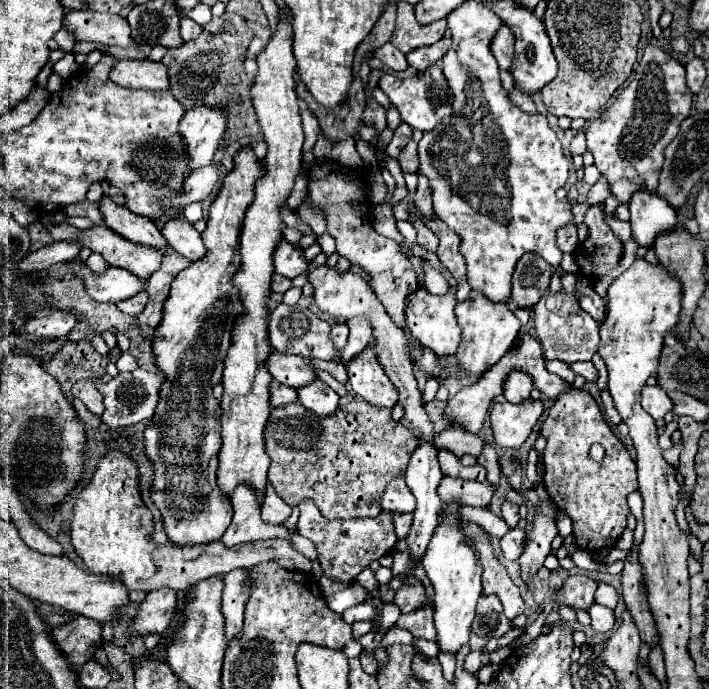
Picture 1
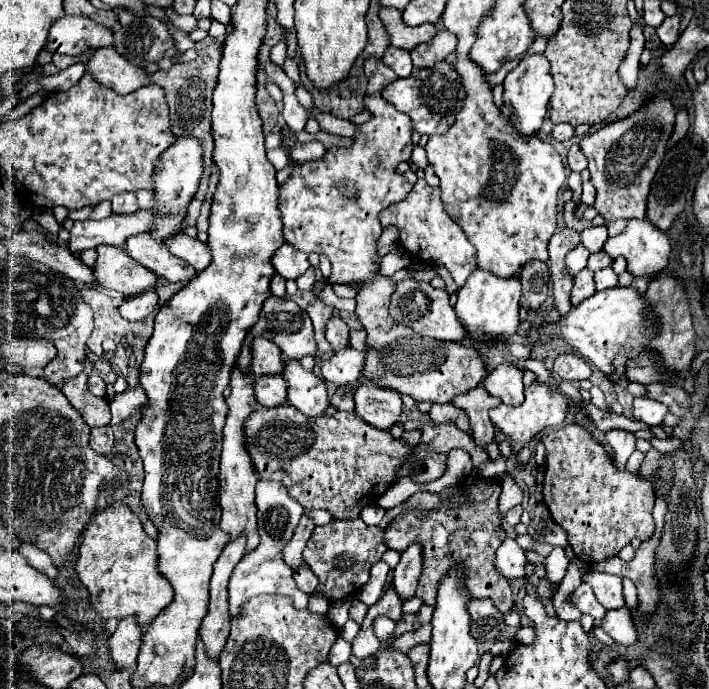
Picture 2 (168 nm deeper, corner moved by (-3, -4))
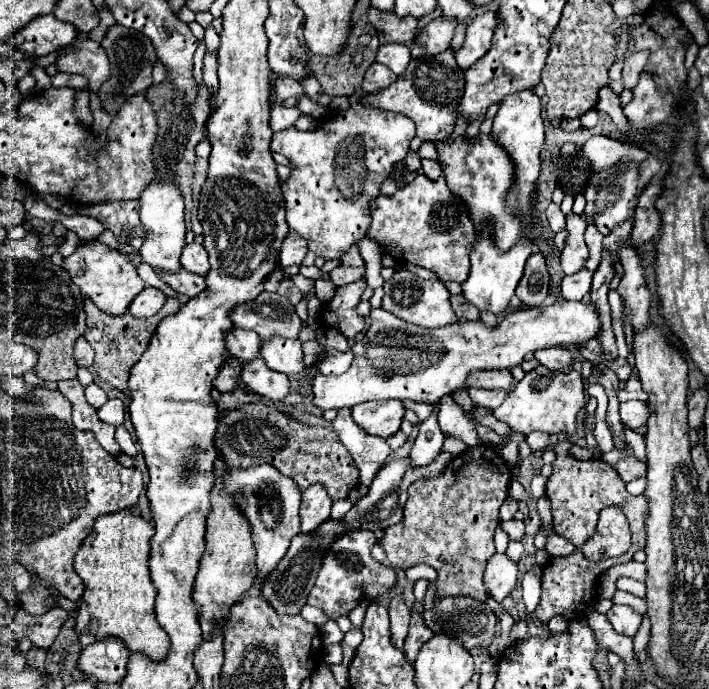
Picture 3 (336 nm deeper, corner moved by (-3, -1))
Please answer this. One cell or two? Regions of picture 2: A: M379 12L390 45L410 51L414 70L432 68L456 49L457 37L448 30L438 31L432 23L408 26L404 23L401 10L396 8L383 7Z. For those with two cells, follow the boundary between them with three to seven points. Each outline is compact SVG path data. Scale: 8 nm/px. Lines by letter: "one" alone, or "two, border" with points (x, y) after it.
A: two, border (438, 33), (424, 42), (410, 51)

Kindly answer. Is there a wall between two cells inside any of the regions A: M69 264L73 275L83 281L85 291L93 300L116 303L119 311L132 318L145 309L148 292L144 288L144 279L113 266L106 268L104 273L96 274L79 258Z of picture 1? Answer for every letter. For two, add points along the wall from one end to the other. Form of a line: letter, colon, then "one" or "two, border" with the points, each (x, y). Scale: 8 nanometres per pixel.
A: two, border (144, 288), (135, 295), (121, 299), (116, 303)

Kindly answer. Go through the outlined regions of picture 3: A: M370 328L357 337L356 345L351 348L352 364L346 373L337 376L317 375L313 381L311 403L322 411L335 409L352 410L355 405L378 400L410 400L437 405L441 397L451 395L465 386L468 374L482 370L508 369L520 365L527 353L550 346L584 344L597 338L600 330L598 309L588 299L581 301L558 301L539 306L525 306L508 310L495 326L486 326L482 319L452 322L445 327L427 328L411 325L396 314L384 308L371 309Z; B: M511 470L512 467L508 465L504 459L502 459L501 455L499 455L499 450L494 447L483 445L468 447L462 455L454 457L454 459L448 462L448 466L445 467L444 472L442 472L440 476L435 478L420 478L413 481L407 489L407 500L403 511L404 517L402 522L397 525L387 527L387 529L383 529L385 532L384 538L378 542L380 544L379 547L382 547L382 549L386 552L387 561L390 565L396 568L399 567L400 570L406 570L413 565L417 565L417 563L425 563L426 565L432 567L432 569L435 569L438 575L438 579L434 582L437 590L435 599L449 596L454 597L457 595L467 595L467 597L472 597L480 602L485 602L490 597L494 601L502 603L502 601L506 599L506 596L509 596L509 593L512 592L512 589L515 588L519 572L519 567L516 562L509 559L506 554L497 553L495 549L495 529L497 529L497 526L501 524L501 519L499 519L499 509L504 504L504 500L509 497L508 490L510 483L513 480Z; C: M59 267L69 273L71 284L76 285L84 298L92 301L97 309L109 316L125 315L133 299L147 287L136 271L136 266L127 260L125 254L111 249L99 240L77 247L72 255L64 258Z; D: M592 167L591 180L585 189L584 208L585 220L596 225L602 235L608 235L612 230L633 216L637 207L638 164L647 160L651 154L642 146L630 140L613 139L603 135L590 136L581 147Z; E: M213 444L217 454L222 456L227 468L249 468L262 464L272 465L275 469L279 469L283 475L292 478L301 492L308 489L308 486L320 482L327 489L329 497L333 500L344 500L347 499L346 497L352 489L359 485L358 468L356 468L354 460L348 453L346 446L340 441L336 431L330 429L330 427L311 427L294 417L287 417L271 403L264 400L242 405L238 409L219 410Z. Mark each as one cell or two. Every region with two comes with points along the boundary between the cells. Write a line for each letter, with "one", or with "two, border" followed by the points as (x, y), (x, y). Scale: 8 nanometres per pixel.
A: one
B: two, border (496, 552), (487, 561), (482, 575), (484, 592), (488, 597)
C: one
D: one
E: one

